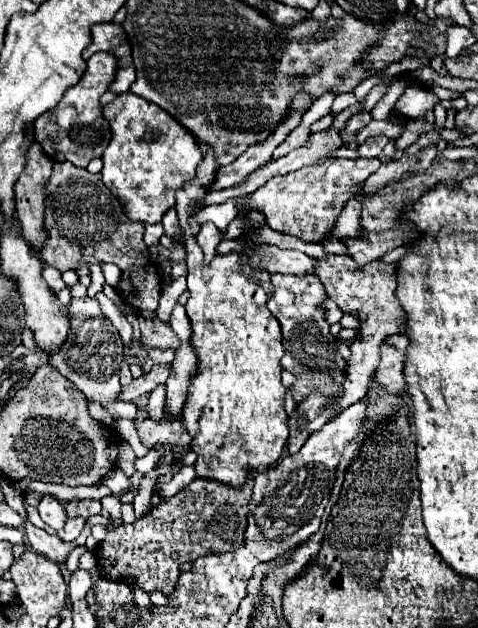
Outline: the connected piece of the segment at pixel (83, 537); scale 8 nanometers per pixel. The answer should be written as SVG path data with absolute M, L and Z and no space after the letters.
M30 521L24 523L24 533L28 535L28 543L32 549L56 563L64 563L70 555L70 551L77 546L85 545L91 535L91 526L86 522L80 536L72 542L62 541L58 535L48 535L46 531L34 527Z

